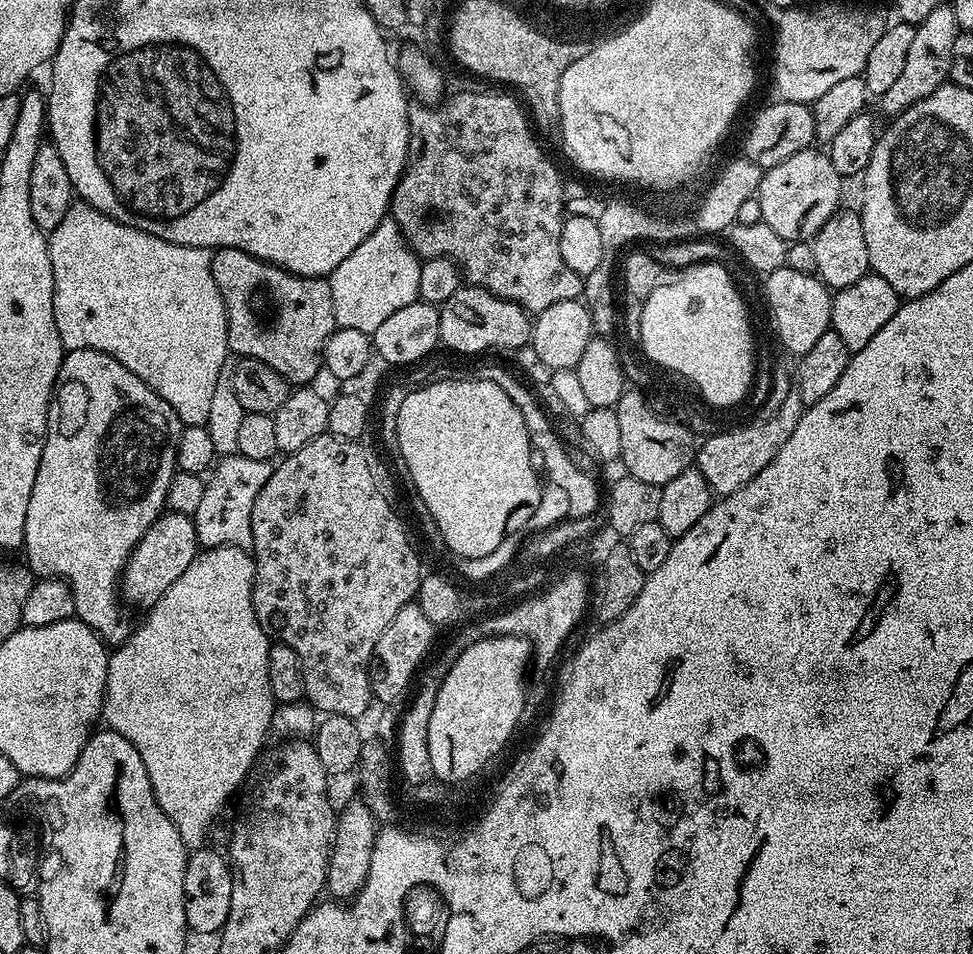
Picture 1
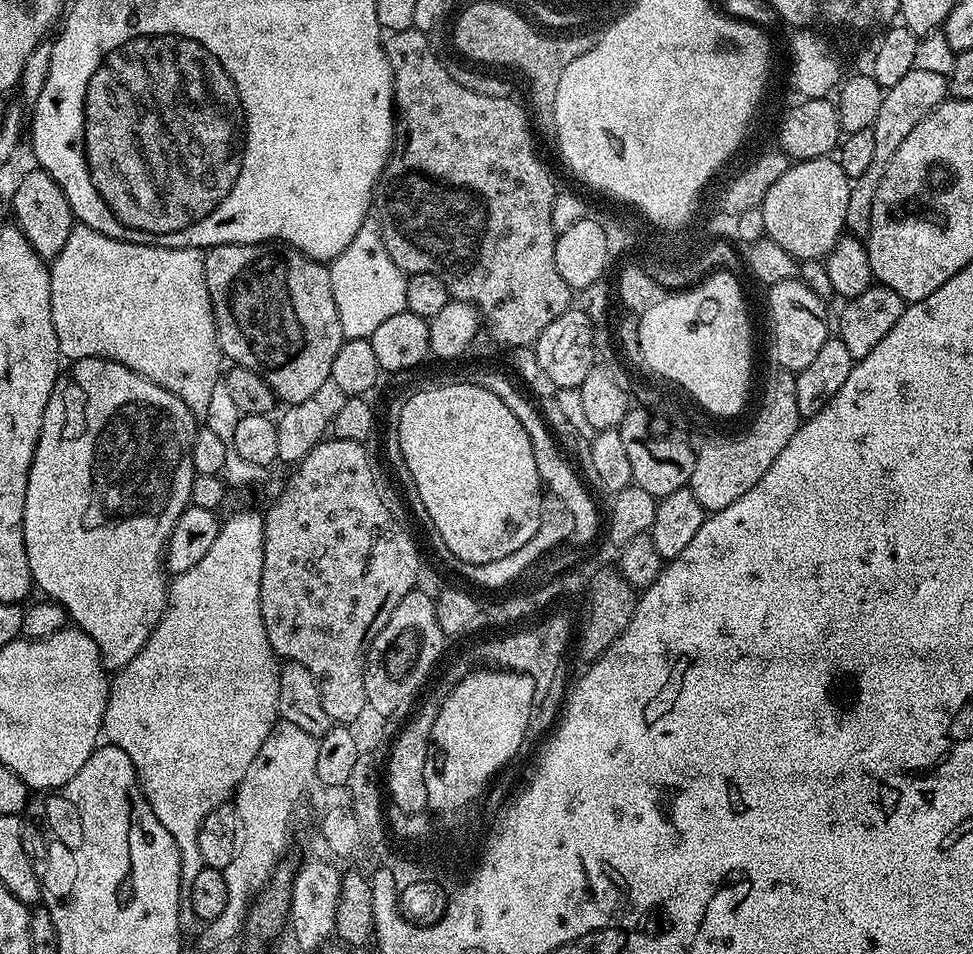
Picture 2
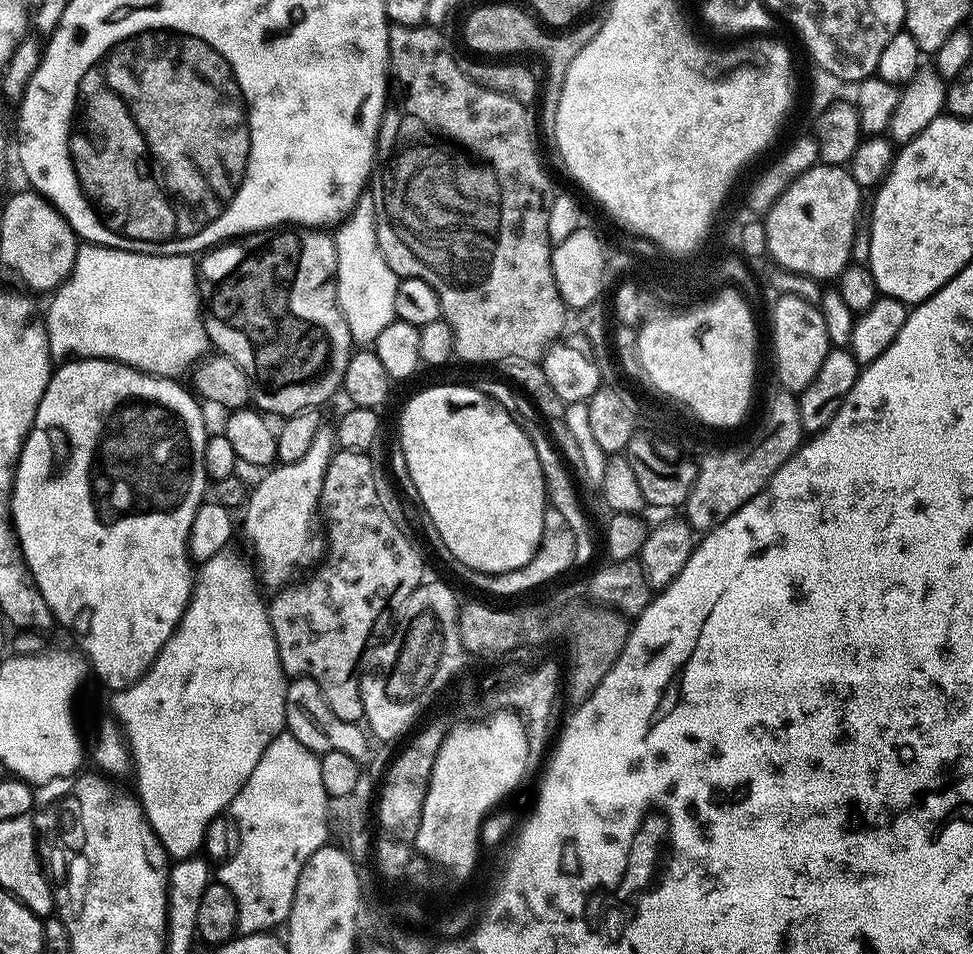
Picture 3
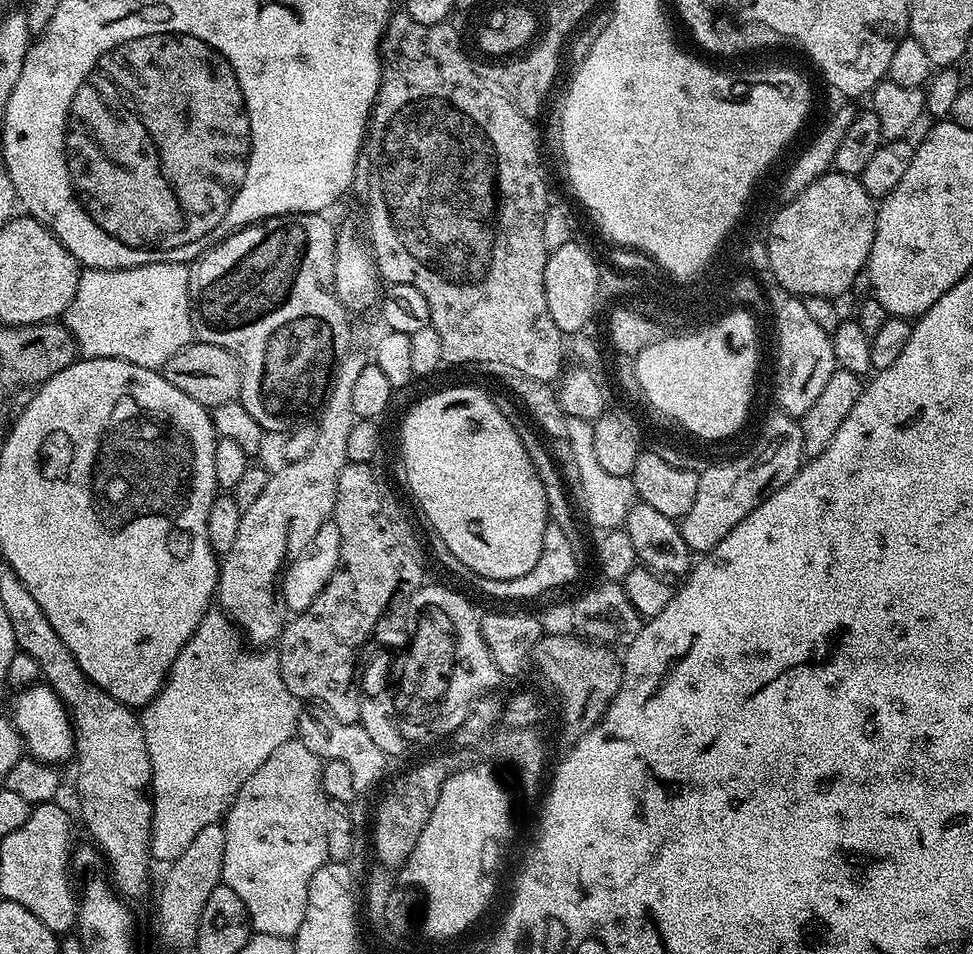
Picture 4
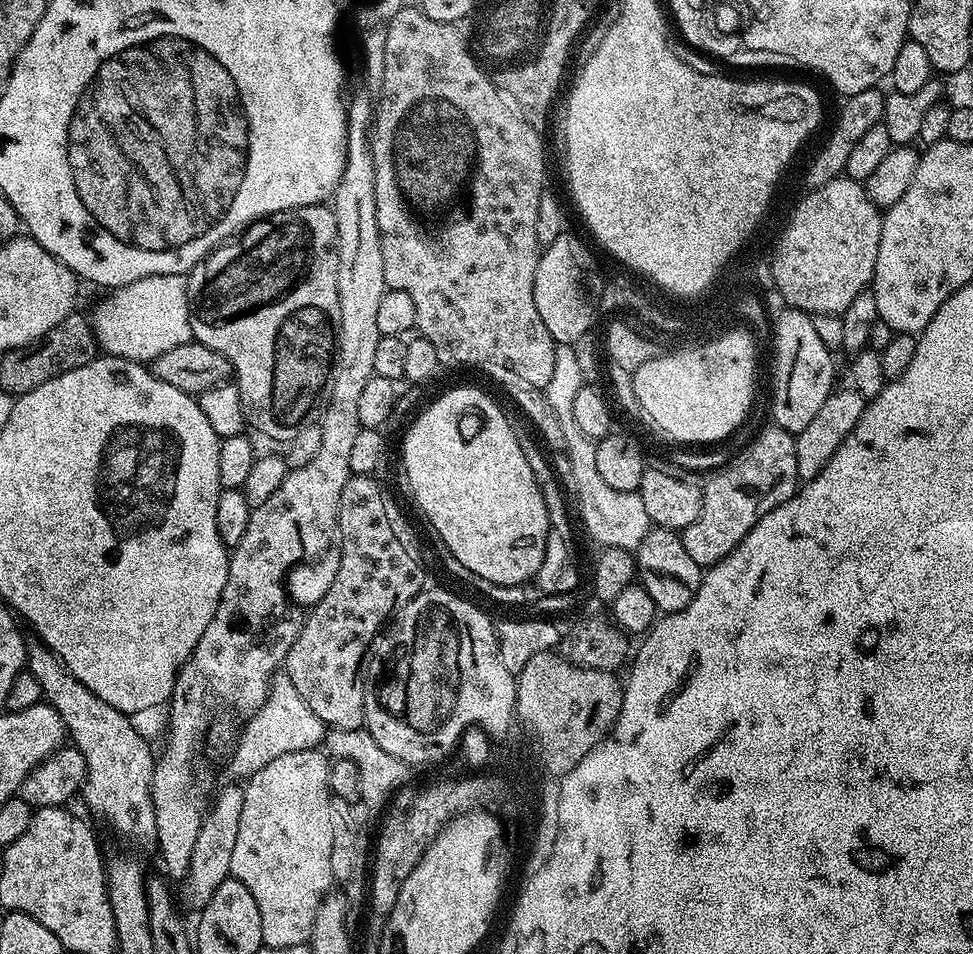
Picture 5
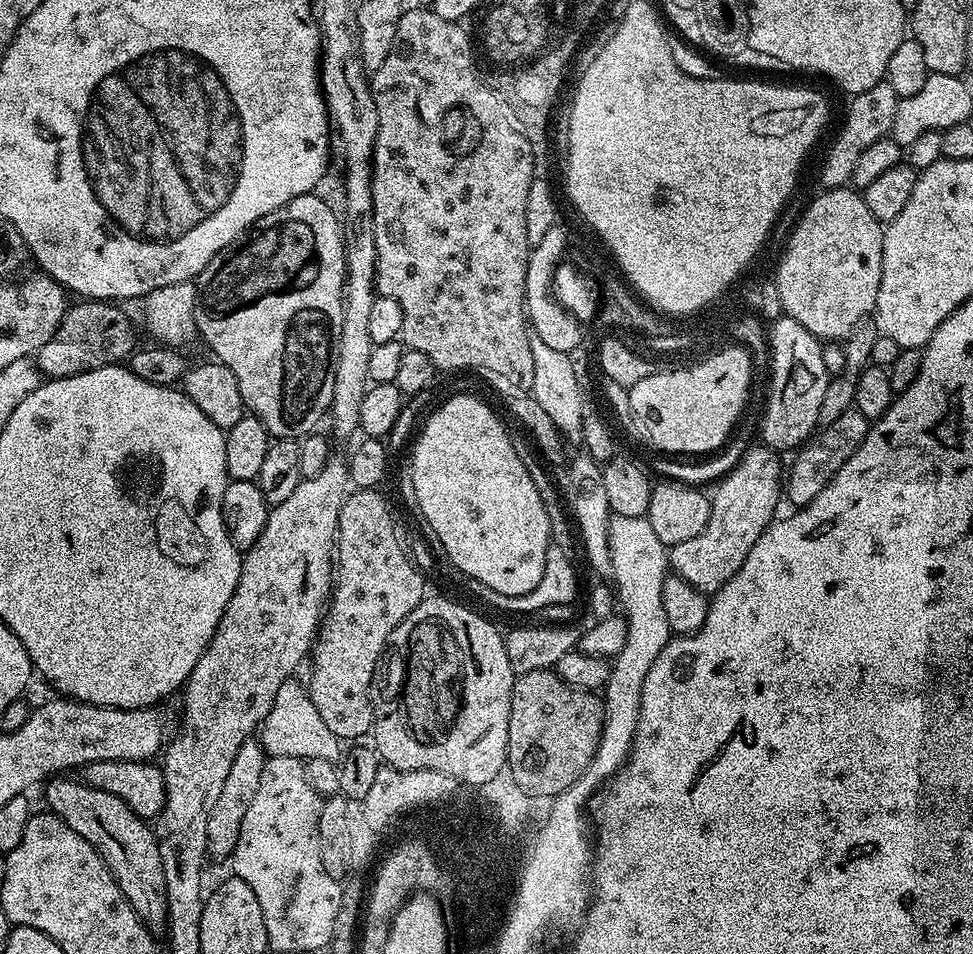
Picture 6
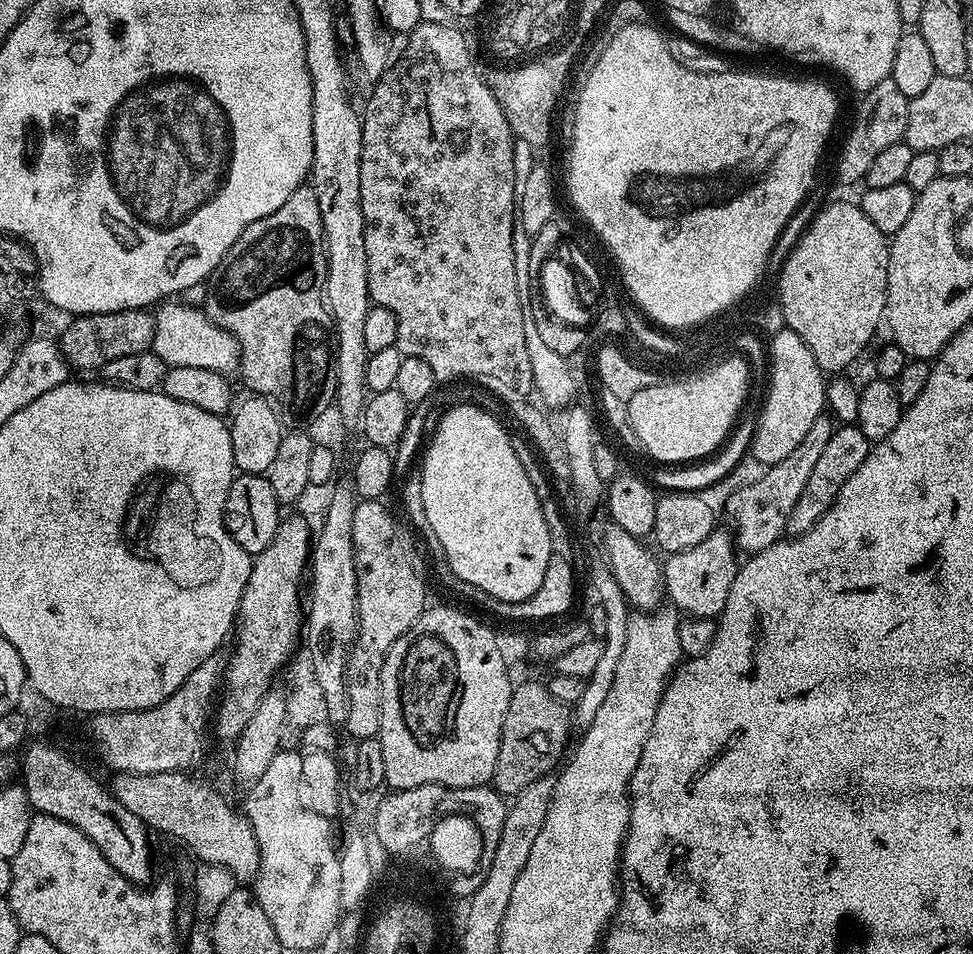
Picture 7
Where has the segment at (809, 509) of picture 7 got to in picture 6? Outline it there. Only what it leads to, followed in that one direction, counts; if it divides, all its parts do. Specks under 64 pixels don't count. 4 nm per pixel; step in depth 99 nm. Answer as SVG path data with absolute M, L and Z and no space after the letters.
M855 406L838 414L838 418L834 418L834 422L823 425L793 455L797 456L792 460L792 469L789 472L787 469L786 472L787 503L789 500L792 503L791 507L798 509L814 502L814 498L818 498L818 494L822 494L822 490L828 485L830 478L834 478L834 474L838 474L838 470L842 470L846 458L850 458L850 454L854 454L854 450L858 450L858 446L862 446L869 427L870 422Z

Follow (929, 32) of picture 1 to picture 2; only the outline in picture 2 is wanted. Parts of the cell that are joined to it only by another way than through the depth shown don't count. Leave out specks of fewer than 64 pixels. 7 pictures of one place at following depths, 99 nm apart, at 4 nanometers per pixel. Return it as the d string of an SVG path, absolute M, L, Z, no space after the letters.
M935 32L923 37L915 48L913 65L910 66L909 73L902 78L897 85L888 88L884 93L881 109L878 110L878 117L872 124L871 129L874 134L874 153L866 172L852 181L850 190L849 205L846 206L845 229L849 235L854 235L860 239L867 239L870 222L873 218L873 202L877 196L878 186L881 185L882 178L893 160L894 154L906 140L906 135L914 130L926 116L944 102L948 96L950 74L953 73L953 62L955 53L950 50L950 46L945 40L942 32Z

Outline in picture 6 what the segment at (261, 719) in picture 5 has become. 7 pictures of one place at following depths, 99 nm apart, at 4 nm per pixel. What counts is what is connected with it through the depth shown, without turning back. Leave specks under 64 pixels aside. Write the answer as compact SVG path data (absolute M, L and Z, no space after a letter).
M297 679L282 682L274 698L270 714L266 714L258 729L258 739L268 756L289 756L305 762L328 760L336 762L342 756L342 741L330 731L326 722L322 722L318 709L308 696L307 689Z

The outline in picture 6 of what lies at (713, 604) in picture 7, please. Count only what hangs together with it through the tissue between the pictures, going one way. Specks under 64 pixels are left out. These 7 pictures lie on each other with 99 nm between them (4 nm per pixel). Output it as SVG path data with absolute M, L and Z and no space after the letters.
M748 447L740 461L715 485L716 493L710 496L712 509L706 530L687 542L671 545L668 552L671 571L699 592L715 594L738 574L754 542L758 542L760 535L773 523L780 500L782 504L782 468L780 472L777 449L759 447Z

